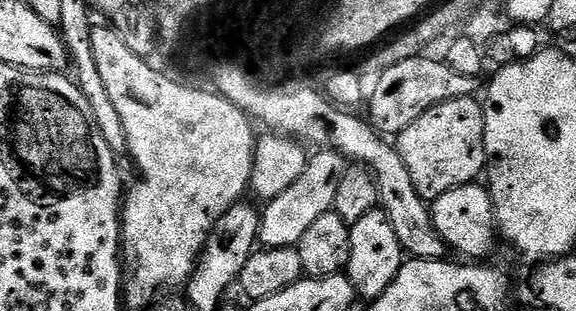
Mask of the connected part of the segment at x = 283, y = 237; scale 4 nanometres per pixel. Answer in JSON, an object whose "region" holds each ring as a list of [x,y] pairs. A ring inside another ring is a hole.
{"region":[[[334,149],[318,150],[308,160],[301,179],[297,179],[293,187],[281,191],[281,195],[277,195],[262,206],[259,218],[259,245],[268,249],[298,246],[301,235],[309,231],[309,226],[315,220],[321,219],[321,215],[334,210],[337,183],[341,183],[344,168],[345,158],[342,153]]]}

